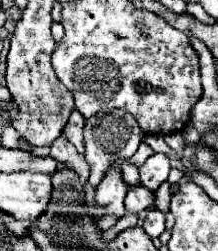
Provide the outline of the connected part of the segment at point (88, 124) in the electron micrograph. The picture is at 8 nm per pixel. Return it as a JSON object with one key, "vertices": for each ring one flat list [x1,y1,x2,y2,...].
{"vertices":[[113,110,109,114,95,114,85,120,83,128,83,142,85,142,85,160,91,166,89,184,97,186,101,182,101,176,111,168,113,160,117,158,129,158,139,148,139,142,143,138,143,132,135,118,123,110]]}

